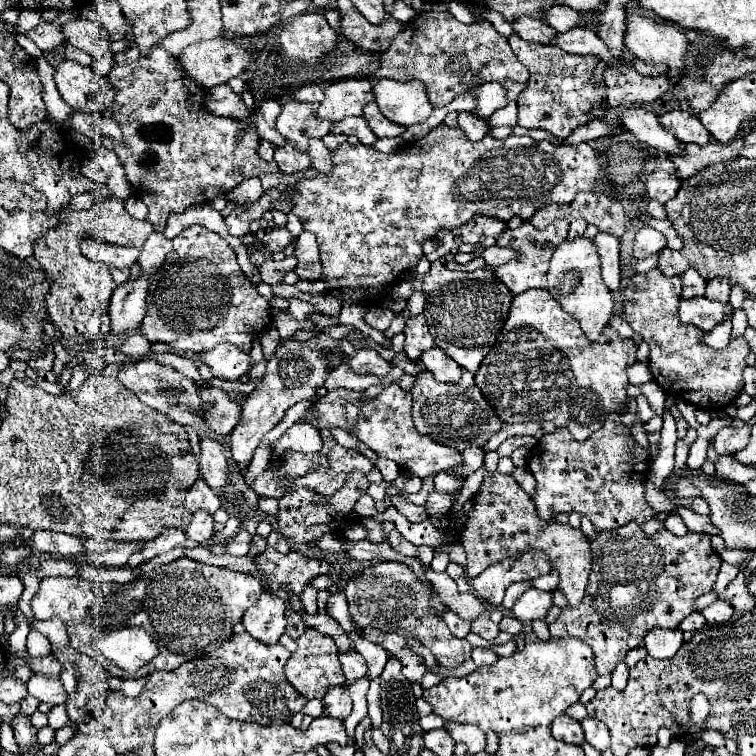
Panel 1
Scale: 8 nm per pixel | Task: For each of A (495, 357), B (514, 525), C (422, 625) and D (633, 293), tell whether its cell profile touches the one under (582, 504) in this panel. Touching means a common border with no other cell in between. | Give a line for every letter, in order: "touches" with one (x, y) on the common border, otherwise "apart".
A: touches (593, 432)
B: touches (537, 514)
C: apart
D: apart

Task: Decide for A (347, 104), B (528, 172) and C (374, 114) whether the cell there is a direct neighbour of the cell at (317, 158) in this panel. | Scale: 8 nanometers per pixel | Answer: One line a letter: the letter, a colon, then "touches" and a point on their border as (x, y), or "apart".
A: apart
B: touches (332, 165)
C: apart

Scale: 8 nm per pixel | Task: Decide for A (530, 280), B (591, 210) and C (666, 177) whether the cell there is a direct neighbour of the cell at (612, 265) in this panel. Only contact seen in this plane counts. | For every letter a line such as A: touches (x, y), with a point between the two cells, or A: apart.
A: apart
B: touches (608, 234)
C: apart

